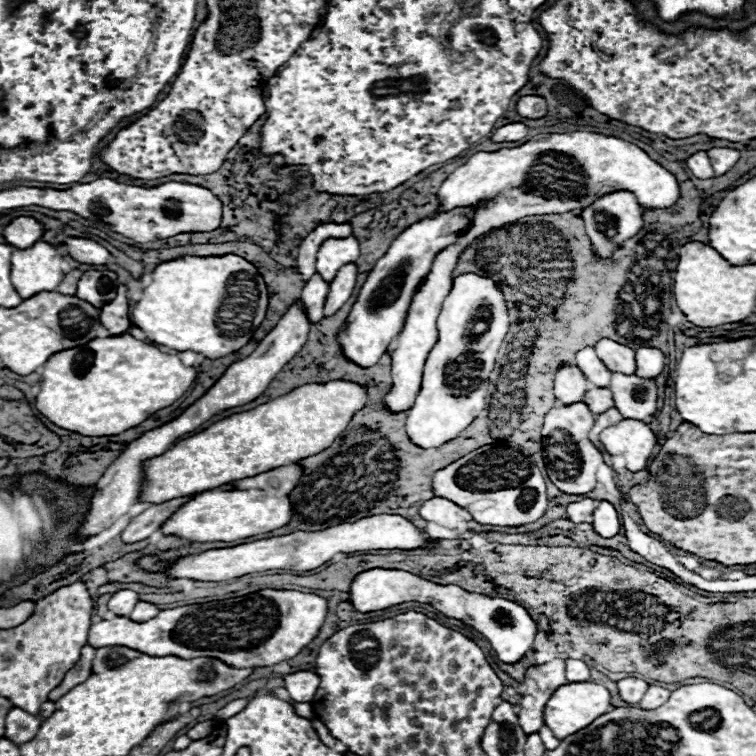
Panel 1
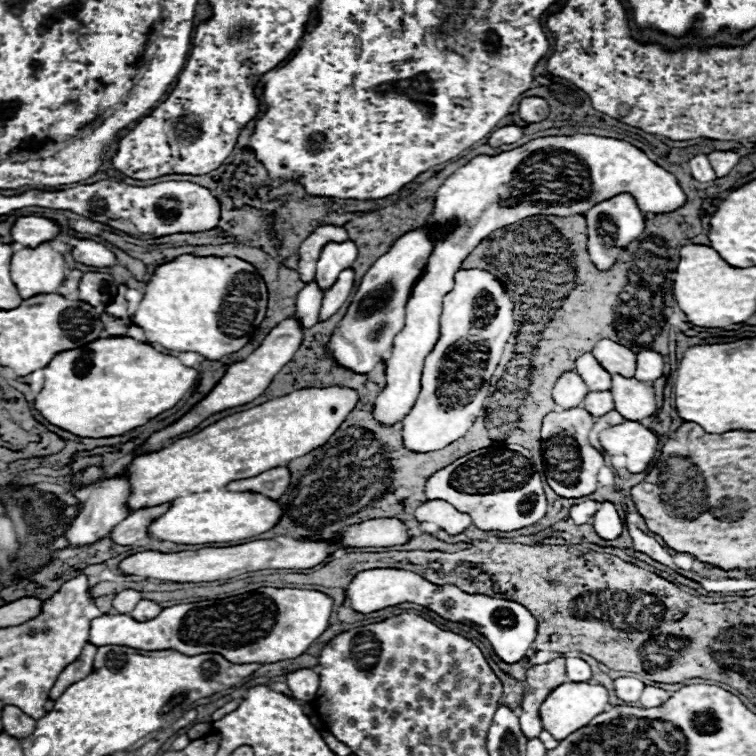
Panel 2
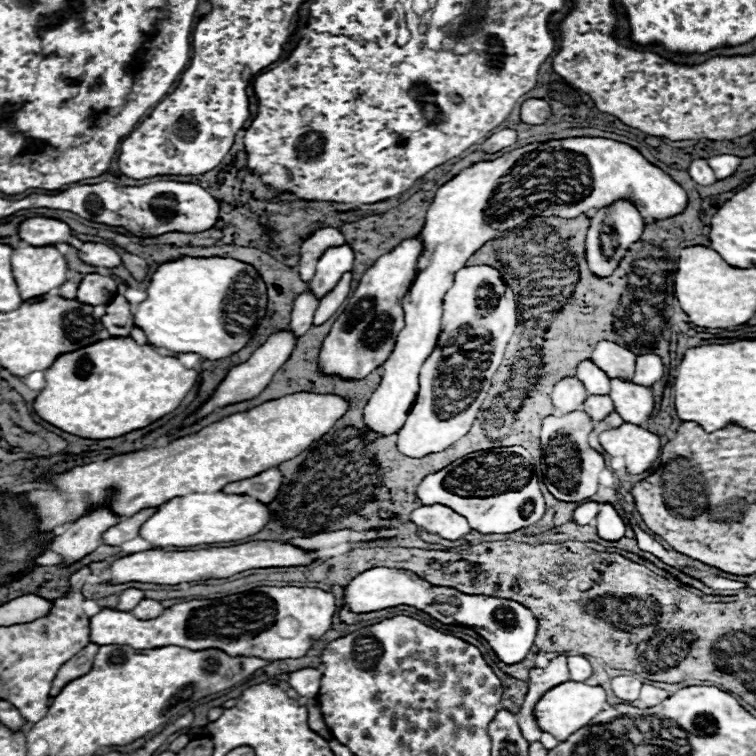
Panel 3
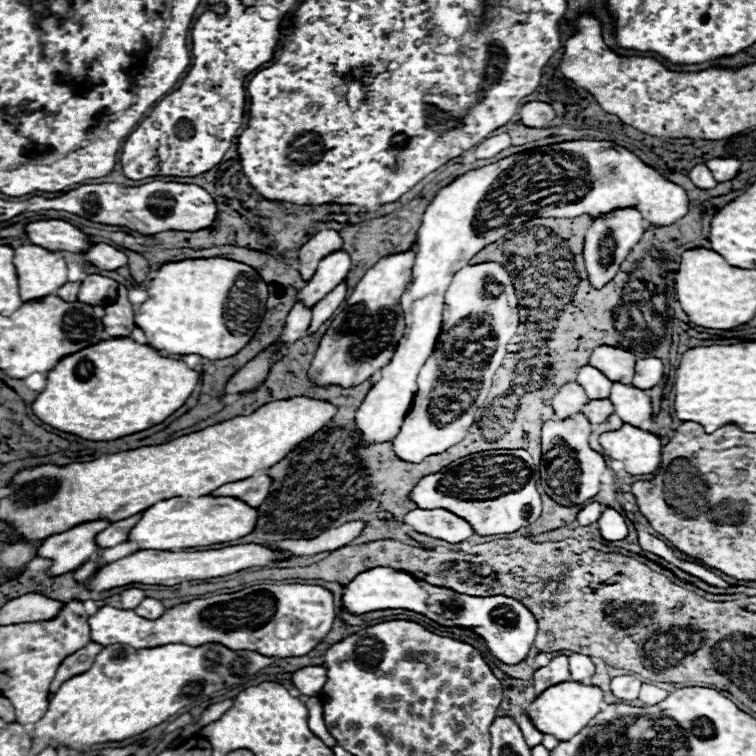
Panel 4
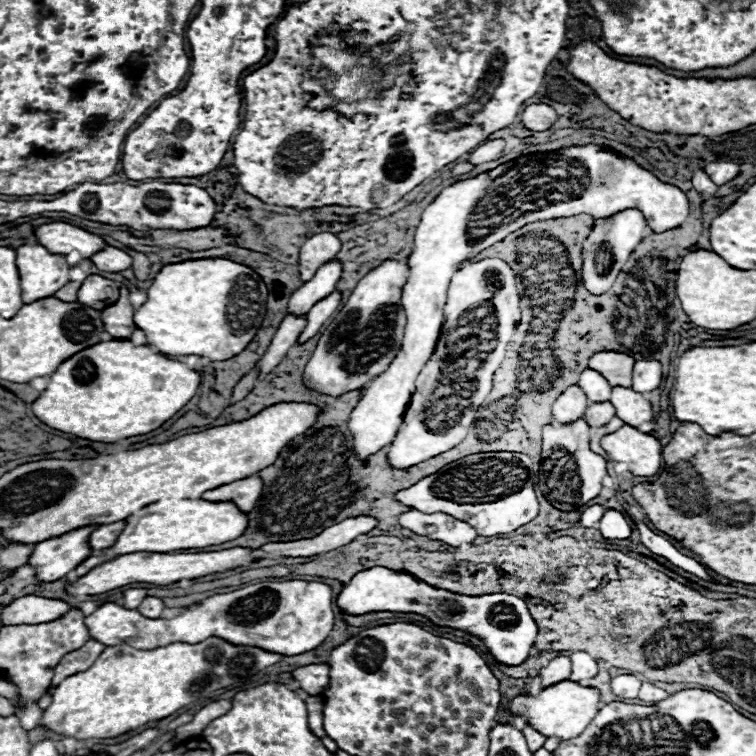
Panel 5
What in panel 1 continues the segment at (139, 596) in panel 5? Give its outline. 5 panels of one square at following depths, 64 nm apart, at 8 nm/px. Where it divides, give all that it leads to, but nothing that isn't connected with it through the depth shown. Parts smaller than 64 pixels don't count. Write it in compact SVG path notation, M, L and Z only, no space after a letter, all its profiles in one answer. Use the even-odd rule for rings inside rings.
M120 590L116 592L110 602L108 608L116 614L116 616L128 616L128 612L132 612L132 608L138 604L138 594L132 590Z

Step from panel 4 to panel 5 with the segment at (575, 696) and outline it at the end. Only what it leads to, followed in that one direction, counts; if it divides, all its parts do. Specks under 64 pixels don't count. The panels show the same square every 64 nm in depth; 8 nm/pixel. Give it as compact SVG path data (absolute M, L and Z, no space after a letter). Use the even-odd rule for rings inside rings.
M564 680L564 682L544 688L538 696L522 694L522 696L512 698L508 704L508 712L524 718L532 728L536 728L546 738L556 736L560 740L568 740L584 732L584 728L594 720L600 706L602 706L600 692L596 688L588 688L588 686L580 686L576 682Z

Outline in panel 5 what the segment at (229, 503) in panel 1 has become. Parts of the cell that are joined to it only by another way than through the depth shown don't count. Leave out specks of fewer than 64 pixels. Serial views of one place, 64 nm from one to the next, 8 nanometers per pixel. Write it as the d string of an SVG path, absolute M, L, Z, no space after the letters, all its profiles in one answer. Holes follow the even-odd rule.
M158 500L134 512L134 516L128 516L126 520L128 524L124 526L124 532L120 532L120 540L116 540L112 548L104 548L100 550L100 554L88 556L84 564L78 564L74 568L76 576L90 572L100 562L116 558L120 554L134 554L134 552L166 554L182 548L204 548L212 544L224 544L238 538L246 528L246 514L238 512L234 504L206 502L206 500Z

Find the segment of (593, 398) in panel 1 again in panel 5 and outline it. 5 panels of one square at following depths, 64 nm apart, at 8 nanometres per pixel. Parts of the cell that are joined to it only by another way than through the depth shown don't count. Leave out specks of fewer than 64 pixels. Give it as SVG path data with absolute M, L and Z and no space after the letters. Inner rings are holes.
M600 402L600 404L590 404L584 412L584 420L590 428L600 428L610 422L614 416L614 408L610 402Z

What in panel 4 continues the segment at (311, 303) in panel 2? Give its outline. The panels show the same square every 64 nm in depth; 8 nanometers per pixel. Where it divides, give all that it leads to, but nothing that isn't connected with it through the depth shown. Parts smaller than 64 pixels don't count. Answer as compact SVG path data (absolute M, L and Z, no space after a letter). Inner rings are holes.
M294 304L294 308L290 310L290 314L286 316L286 324L284 324L284 332L280 334L280 338L276 340L278 344L284 344L284 346L290 346L294 344L296 340L300 340L308 326L310 326L310 308L304 308L302 304Z

